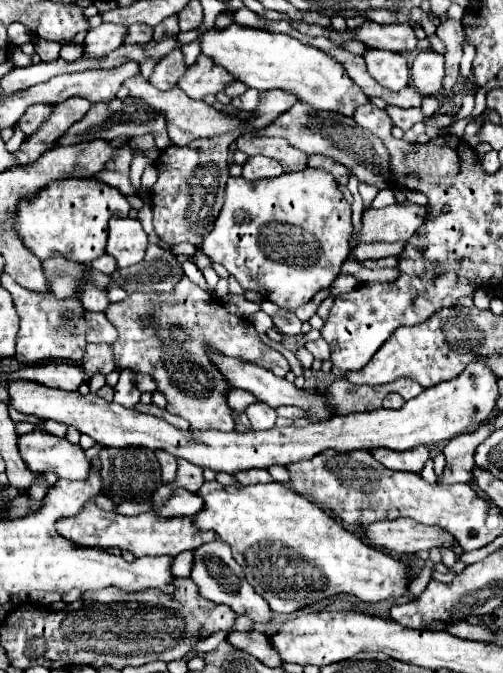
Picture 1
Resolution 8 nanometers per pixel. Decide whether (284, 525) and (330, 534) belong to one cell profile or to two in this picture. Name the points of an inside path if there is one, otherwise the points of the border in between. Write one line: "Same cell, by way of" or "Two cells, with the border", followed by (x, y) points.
Same cell, by way of (307, 526)

